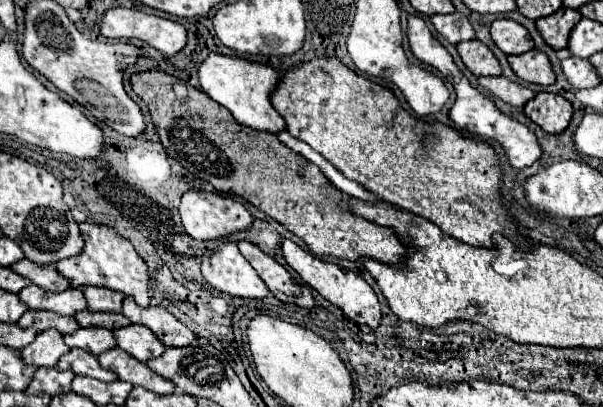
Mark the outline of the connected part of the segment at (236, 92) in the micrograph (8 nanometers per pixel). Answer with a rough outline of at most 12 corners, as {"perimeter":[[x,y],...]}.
{"perimeter":[[211,52],[199,82],[239,124],[285,128],[271,106],[279,74]]}

